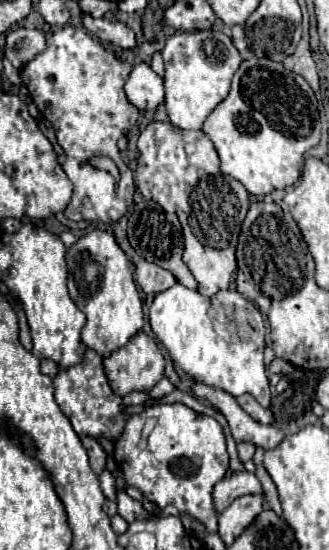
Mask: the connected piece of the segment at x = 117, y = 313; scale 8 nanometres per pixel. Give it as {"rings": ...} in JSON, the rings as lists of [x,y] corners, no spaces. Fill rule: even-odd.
{"rings":[[[94,230],[68,248],[66,264],[70,298],[86,314],[86,324],[80,334],[82,342],[102,358],[108,358],[142,332],[144,326],[142,300],[130,272],[130,262],[110,232]]]}

